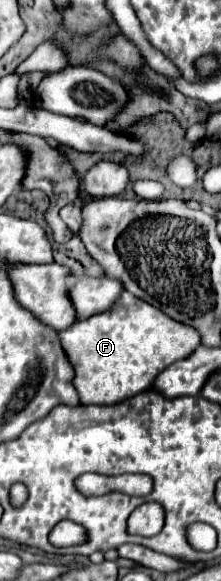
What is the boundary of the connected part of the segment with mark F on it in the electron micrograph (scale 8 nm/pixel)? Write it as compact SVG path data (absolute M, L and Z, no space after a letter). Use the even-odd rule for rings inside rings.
M123 291L119 299L107 311L87 317L83 321L75 321L67 329L57 331L57 337L75 371L73 385L83 405L115 405L115 403L121 403L123 399L137 395L151 387L159 371L191 355L195 347L199 347L199 333L195 329L183 323L175 323L173 319L167 319L159 309L151 307L149 303L143 303L141 299L135 299L127 291Z

